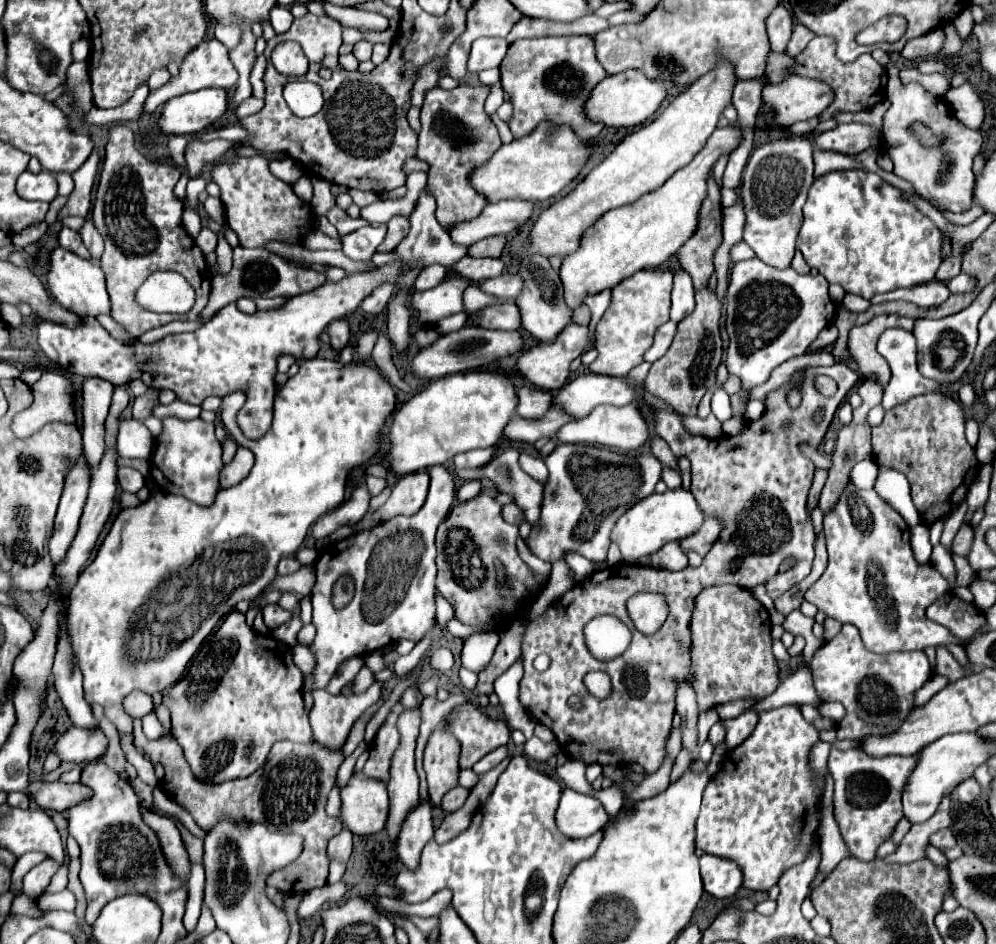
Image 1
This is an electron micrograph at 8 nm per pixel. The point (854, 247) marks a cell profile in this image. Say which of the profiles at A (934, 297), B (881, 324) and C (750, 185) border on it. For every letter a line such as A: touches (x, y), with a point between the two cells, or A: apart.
A: touches (900, 288)
B: apart
C: touches (802, 213)

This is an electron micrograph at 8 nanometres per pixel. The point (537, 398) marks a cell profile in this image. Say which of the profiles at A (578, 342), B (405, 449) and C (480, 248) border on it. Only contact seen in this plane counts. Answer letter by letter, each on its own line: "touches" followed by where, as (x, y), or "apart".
A: touches (542, 389)
B: touches (517, 401)
C: apart

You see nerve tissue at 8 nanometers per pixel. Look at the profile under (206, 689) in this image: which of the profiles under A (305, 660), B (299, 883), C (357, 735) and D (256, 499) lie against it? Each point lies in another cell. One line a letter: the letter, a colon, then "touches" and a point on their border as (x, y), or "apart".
A: touches (295, 663)
B: touches (231, 779)
C: apart
D: touches (198, 651)

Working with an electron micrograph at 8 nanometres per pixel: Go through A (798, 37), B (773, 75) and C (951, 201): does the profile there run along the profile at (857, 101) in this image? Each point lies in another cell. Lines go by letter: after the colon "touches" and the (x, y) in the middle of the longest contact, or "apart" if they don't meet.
A: touches (805, 47)
B: touches (791, 65)
C: touches (887, 78)

